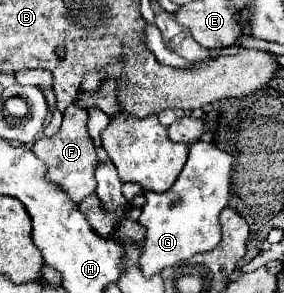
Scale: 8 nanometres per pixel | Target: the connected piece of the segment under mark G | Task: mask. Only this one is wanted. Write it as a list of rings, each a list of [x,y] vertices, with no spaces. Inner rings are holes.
[[[196,141],[188,149],[188,161],[176,183],[164,191],[146,191],[146,205],[138,223],[146,229],[140,245],[140,269],[144,277],[154,277],[162,269],[182,263],[196,253],[212,251],[220,243],[218,215],[230,199],[230,169],[232,157],[212,143]]]

